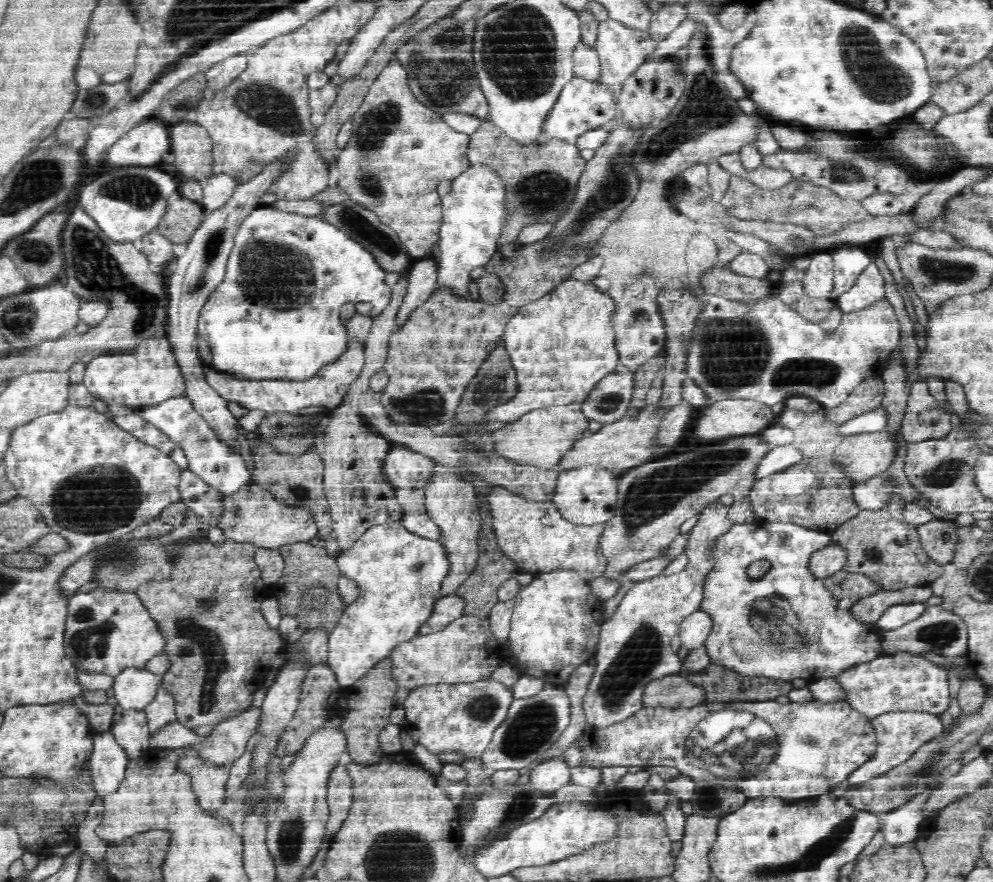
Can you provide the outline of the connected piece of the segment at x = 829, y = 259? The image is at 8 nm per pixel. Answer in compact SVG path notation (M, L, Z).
M820 252L816 256L809 256L809 259L810 266L803 277L805 294L818 298L826 297L833 286L833 256Z

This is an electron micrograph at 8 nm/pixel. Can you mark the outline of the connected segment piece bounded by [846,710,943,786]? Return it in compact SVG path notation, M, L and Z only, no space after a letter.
M896 711L884 712L880 716L871 719L872 726L877 734L879 745L877 751L870 757L870 760L860 764L854 772L848 774L850 786L864 784L871 778L888 772L894 766L908 760L925 742L936 738L943 733L942 720L940 715L933 715L929 712Z

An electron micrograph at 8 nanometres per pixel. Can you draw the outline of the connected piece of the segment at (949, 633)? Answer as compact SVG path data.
M936 605L927 607L926 612L920 618L911 623L904 624L897 629L876 628L878 633L878 652L884 655L893 655L899 652L907 652L913 655L923 655L924 652L940 654L950 658L967 656L969 650L968 625L962 616L953 610L945 610Z

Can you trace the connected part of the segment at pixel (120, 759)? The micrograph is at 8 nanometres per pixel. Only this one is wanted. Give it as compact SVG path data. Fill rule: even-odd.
M111 731L92 734L90 770L98 796L114 792L124 778L129 756Z

